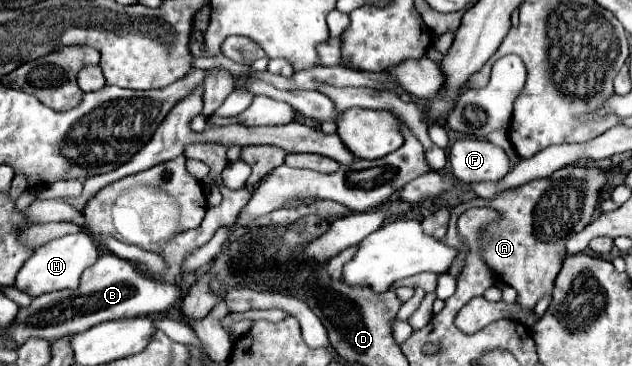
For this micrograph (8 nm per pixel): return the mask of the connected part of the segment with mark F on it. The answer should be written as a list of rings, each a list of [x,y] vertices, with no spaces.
[[[459,139],[449,151],[453,175],[459,181],[497,181],[507,175],[511,161],[505,151],[487,139]]]

